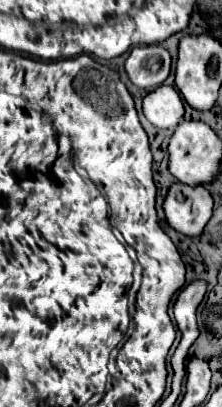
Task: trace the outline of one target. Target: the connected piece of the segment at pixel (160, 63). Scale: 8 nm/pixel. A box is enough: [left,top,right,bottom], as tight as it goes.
[125,45,171,89]

